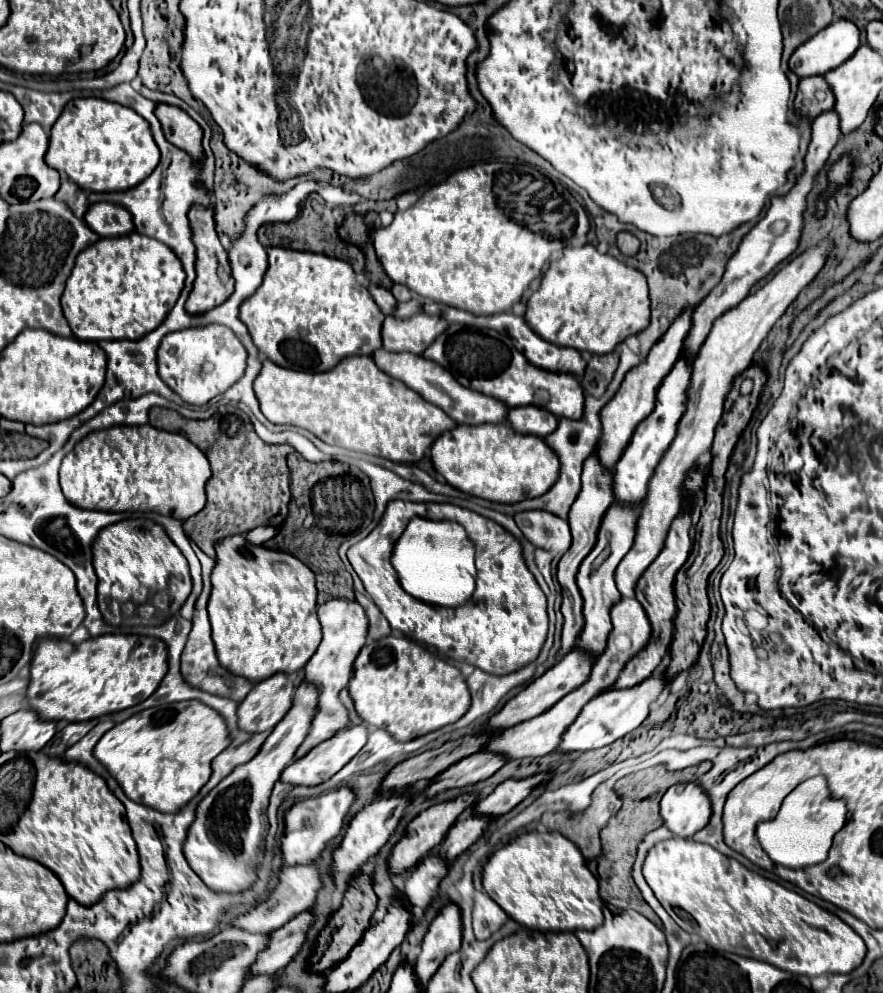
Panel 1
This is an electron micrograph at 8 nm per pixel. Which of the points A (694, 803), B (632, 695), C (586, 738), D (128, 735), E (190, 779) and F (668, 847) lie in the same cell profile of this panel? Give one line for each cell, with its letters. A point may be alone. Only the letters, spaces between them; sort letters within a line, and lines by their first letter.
A
B C
D E
F

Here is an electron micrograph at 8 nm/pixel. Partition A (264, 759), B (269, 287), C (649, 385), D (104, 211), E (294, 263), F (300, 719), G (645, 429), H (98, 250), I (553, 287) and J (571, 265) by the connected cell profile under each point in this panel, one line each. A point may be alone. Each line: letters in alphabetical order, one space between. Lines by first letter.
A F
B E
C
D
G
H
I J

